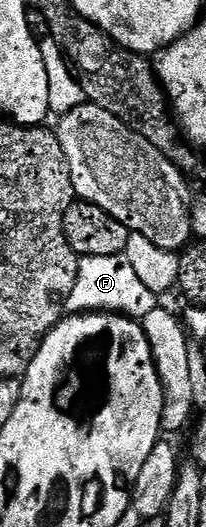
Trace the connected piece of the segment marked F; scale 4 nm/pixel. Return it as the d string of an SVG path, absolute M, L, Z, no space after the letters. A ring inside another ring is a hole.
M124 255L83 256L77 262L75 290L71 290L71 298L67 298L65 306L73 314L120 314L130 318L142 318L159 307L159 296L158 293L147 290L143 282L139 282L139 277L135 275L131 262L127 262Z

